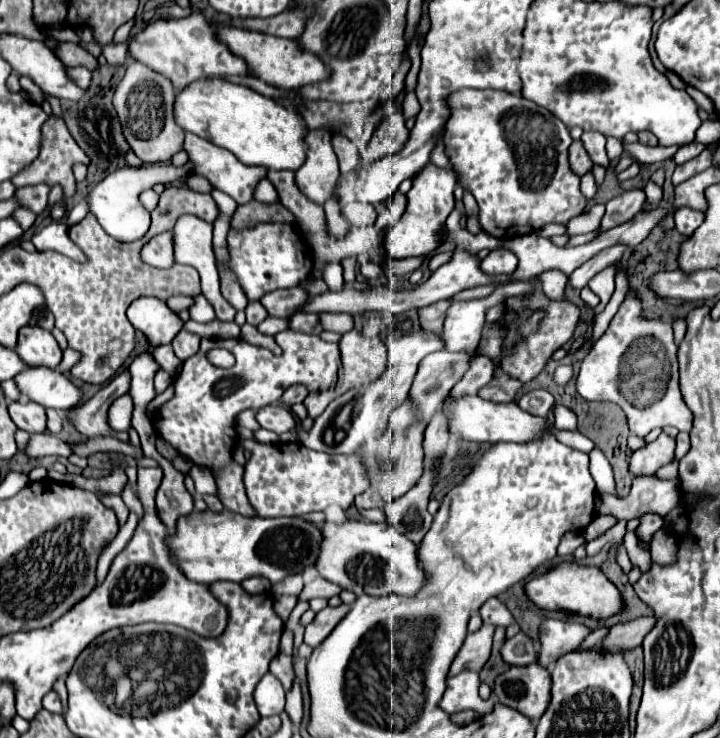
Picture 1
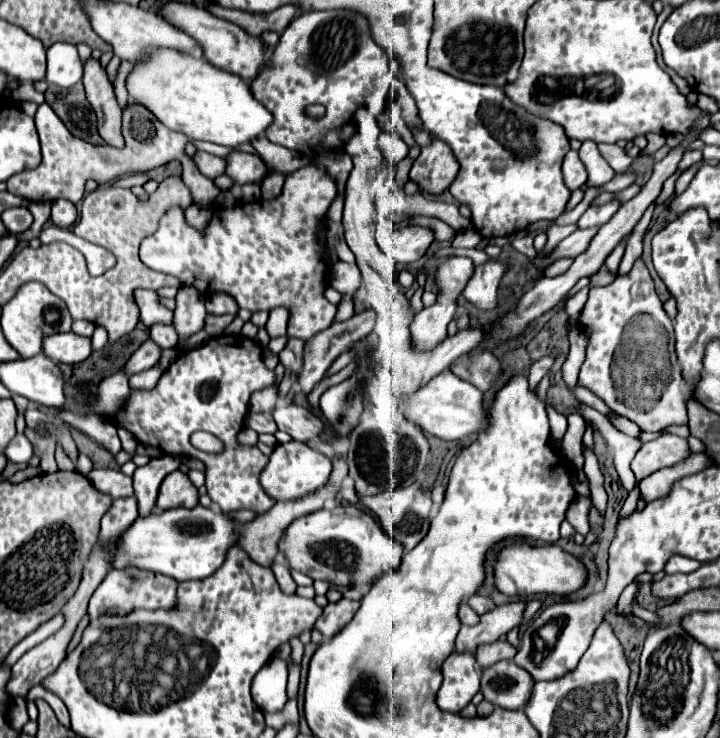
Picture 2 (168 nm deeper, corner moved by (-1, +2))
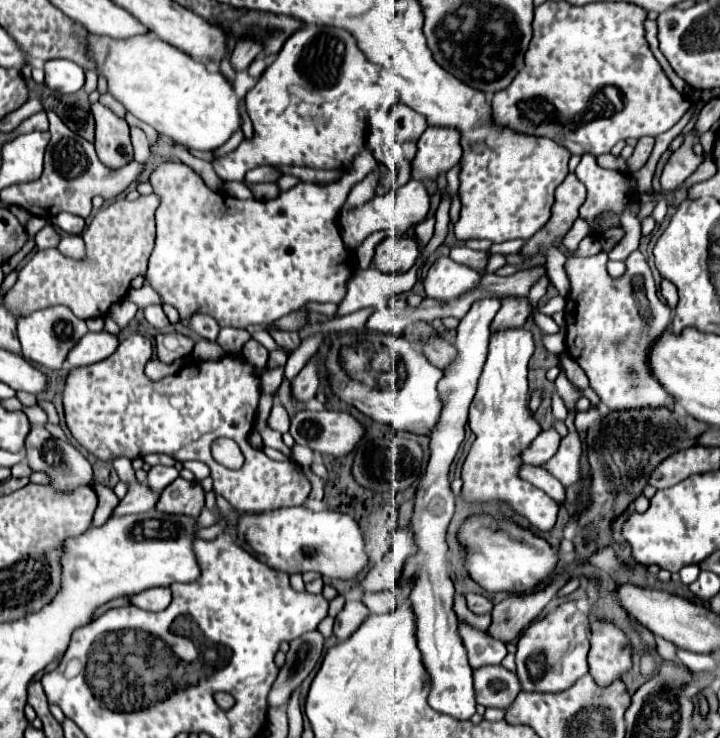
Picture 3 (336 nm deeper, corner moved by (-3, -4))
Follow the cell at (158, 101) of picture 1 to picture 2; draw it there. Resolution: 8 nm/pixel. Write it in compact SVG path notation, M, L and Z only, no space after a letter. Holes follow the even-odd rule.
M42 103L36 113L36 127L38 127L40 143L42 143L42 163L34 171L24 171L24 173L12 175L6 181L8 191L18 197L24 197L28 201L42 201L42 203L50 201L52 203L56 199L68 199L72 203L78 203L84 197L84 185L88 179L94 179L98 185L106 185L106 183L120 179L122 175L148 173L156 167L166 165L172 159L178 159L184 167L182 181L190 189L194 203L204 205L204 207L214 203L214 199L220 195L220 189L214 185L212 179L204 177L200 173L200 169L196 167L194 159L186 155L184 147L188 143L188 137L166 129L164 125L160 125L160 121L156 121L156 117L152 117L152 113L148 113L148 109L134 105L134 103L130 103L124 109L122 121L124 121L122 133L126 139L124 149L117 149L109 145L96 146L74 137L66 129L66 125L58 119L58 115L52 111L52 107L48 103Z

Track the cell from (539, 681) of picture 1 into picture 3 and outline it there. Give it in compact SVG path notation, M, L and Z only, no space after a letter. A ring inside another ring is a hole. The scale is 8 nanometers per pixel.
M488 665L474 671L474 691L480 705L506 711L522 691L522 683L518 683L516 673L502 665Z

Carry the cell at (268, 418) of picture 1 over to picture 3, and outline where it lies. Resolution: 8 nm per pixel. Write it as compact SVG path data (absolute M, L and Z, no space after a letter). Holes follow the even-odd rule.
M300 411L292 417L290 435L298 445L328 455L350 453L364 435L362 425L342 411Z

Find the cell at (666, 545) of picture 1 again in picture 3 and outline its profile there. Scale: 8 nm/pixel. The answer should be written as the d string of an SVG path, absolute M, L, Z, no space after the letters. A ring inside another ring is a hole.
M686 565L686 567L680 569L680 579L682 579L684 585L690 585L698 577L698 573L700 573L698 565Z

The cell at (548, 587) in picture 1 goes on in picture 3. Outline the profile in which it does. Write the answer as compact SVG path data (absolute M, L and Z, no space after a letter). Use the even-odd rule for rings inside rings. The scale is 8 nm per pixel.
M494 517L468 519L460 527L460 541L468 547L466 569L470 577L490 593L528 593L552 577L558 563L556 549L552 549L540 535Z

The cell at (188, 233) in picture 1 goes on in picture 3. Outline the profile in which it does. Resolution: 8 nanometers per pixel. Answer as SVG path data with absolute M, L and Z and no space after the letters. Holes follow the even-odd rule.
M194 315L190 319L190 327L198 337L204 337L208 341L216 341L218 333L220 333L220 325L216 319L212 319L210 315Z

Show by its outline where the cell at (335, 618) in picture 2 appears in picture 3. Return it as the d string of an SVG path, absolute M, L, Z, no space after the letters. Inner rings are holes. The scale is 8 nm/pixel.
M348 599L344 609L338 613L336 625L334 625L334 635L338 637L338 641L348 639L358 629L358 625L366 619L366 615L368 615L368 609L362 601Z

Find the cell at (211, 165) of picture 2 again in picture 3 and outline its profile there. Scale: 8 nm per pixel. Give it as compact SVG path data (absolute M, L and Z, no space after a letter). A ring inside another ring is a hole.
M302 25L292 33L276 59L266 67L256 85L246 93L246 111L254 125L252 141L242 141L232 153L212 161L216 175L222 181L242 181L246 171L258 165L306 165L316 169L348 169L362 149L360 115L370 97L370 89L380 77L378 65L370 63L358 49L350 31L328 25Z

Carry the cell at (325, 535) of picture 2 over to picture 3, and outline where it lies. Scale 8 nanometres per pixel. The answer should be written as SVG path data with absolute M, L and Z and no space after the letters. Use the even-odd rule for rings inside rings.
M286 507L262 515L242 515L238 533L256 555L264 557L266 565L288 575L316 571L330 579L354 579L370 561L358 521L330 509L312 511L308 507Z

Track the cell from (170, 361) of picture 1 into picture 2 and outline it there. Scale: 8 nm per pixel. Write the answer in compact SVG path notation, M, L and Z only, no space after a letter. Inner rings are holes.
M154 323L154 325L150 327L150 339L154 339L158 345L162 345L162 349L170 349L170 347L176 345L178 333L176 333L174 325Z

